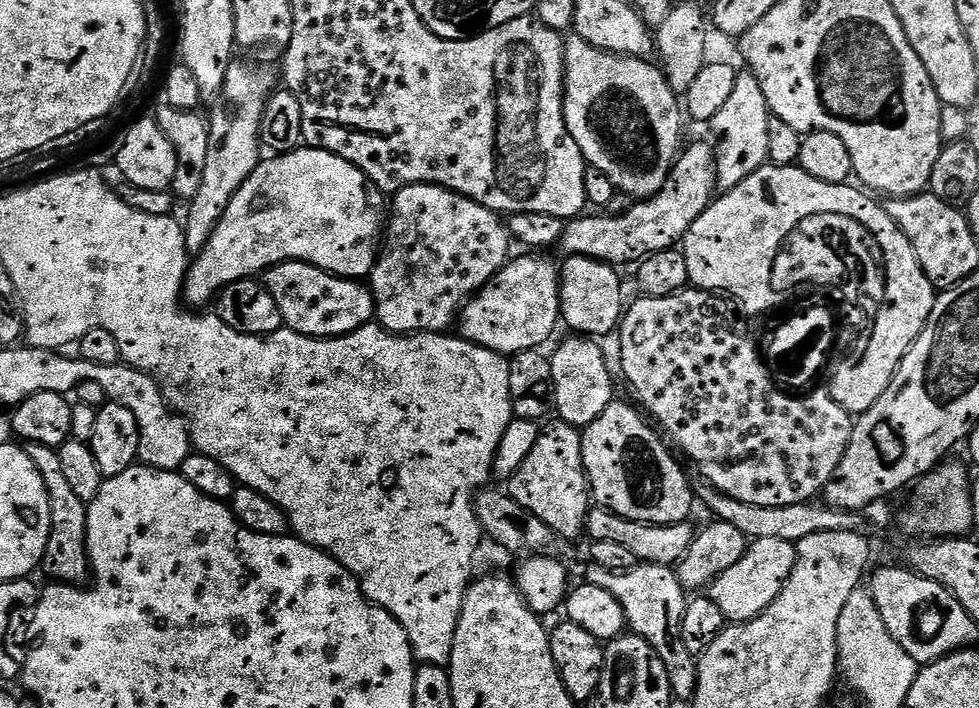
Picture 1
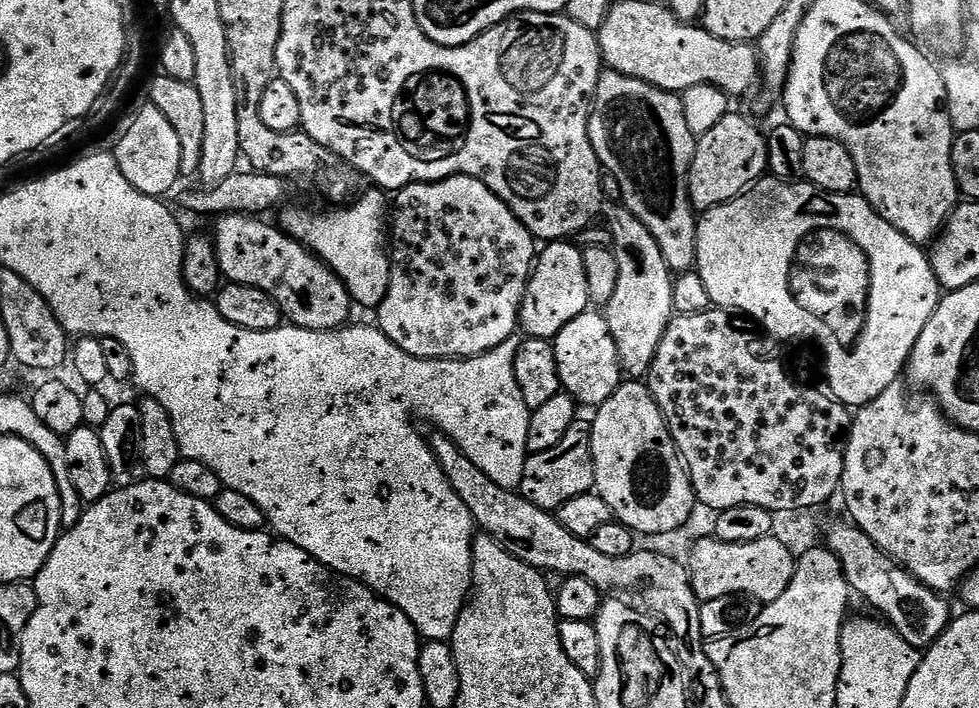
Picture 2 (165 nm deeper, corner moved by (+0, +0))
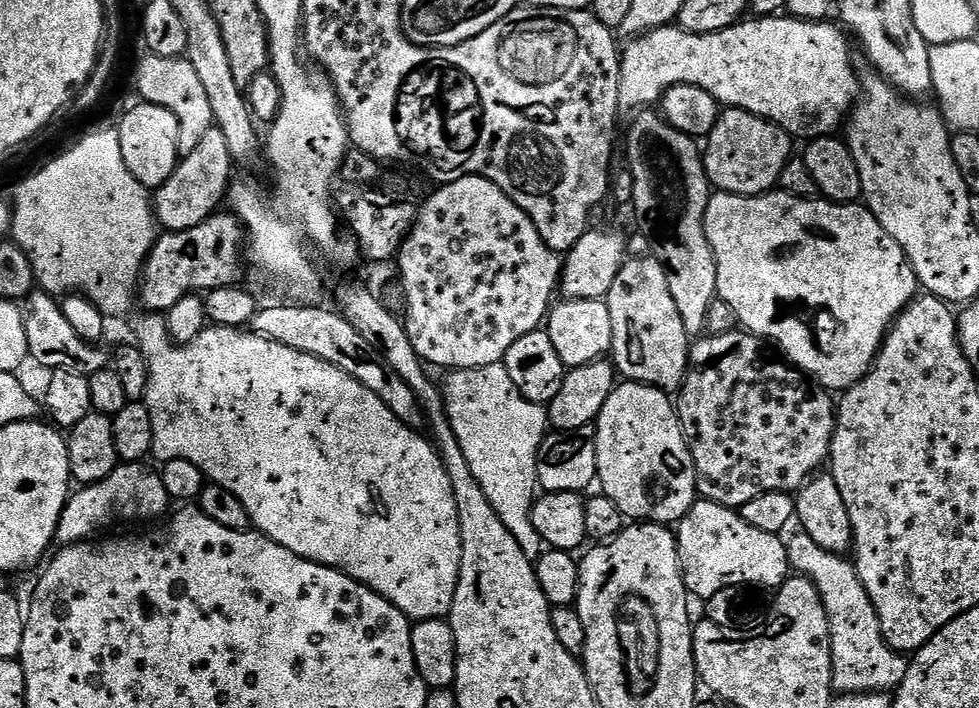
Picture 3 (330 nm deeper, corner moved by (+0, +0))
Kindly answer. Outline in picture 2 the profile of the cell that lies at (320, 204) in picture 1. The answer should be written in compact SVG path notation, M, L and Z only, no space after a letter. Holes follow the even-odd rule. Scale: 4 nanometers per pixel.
M375 186L369 189L355 202L328 210L332 212L325 216L308 208L288 208L281 214L278 224L293 240L303 244L313 256L320 257L331 268L359 307L361 304L364 308L375 310L379 308L382 298L386 298L386 290L390 290L392 261L386 243L386 217L390 212L390 200L381 189Z

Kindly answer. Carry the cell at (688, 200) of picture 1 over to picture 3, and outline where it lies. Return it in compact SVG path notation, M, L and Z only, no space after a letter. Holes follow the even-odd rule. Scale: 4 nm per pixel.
M725 107L702 148L704 173L713 189L735 196L763 196L779 185L782 166L794 155L792 144L793 137L769 120L741 108Z

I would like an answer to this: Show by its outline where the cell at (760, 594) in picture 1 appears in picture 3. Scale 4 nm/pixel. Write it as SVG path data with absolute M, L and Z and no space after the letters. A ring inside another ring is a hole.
M697 499L696 505L679 522L676 544L680 547L684 585L700 602L707 602L718 590L739 584L776 590L790 576L787 543L777 534L766 534L766 530L750 526L737 509L718 502Z

